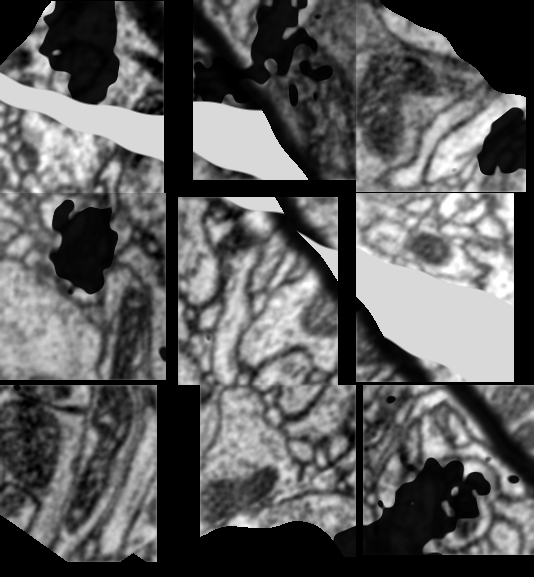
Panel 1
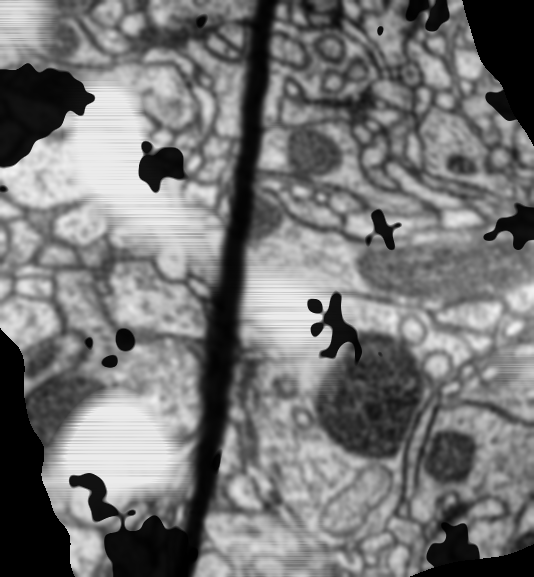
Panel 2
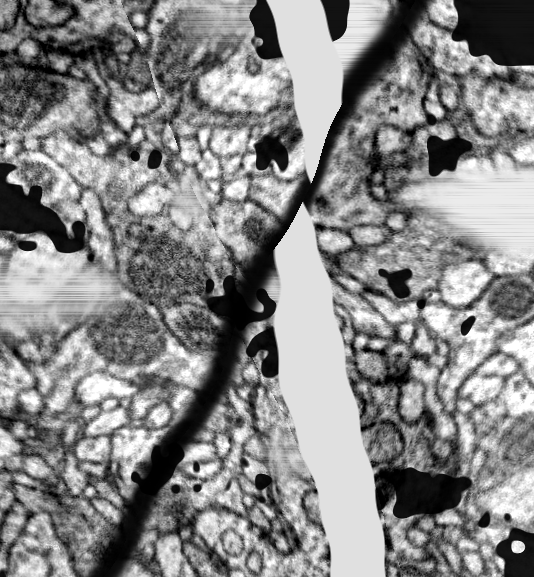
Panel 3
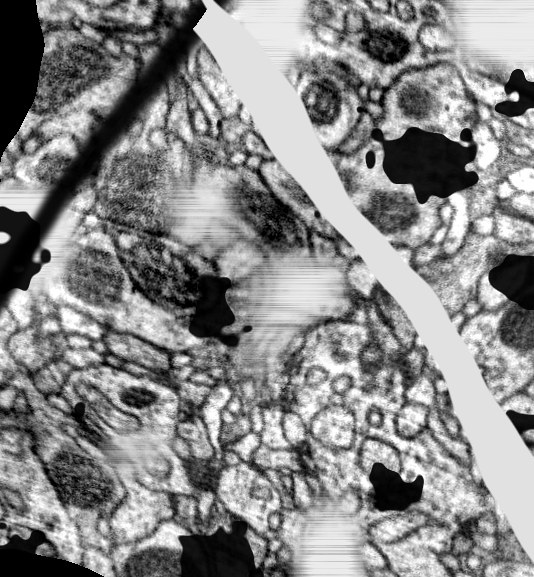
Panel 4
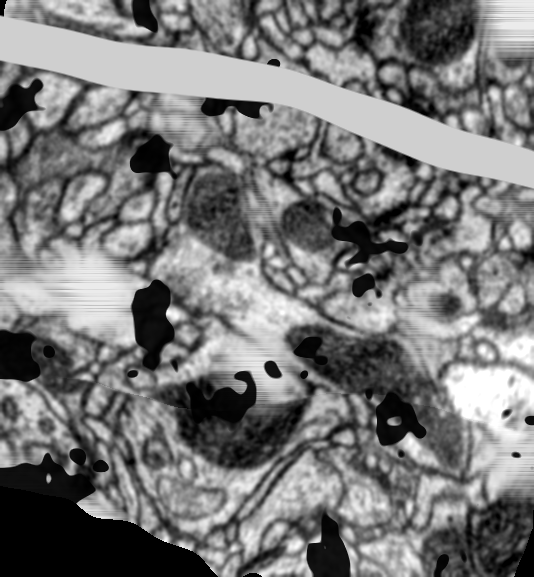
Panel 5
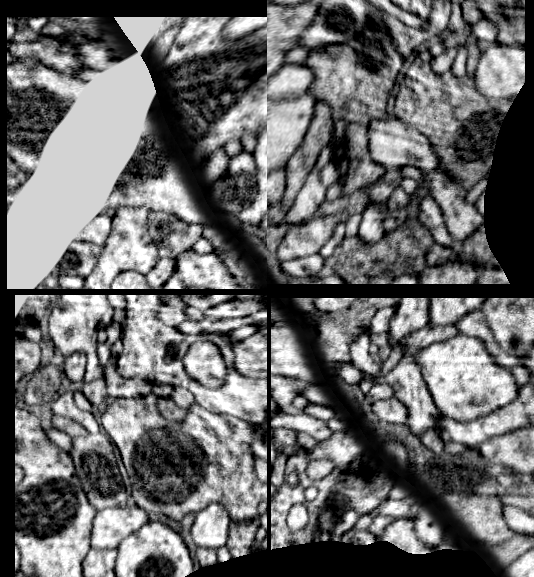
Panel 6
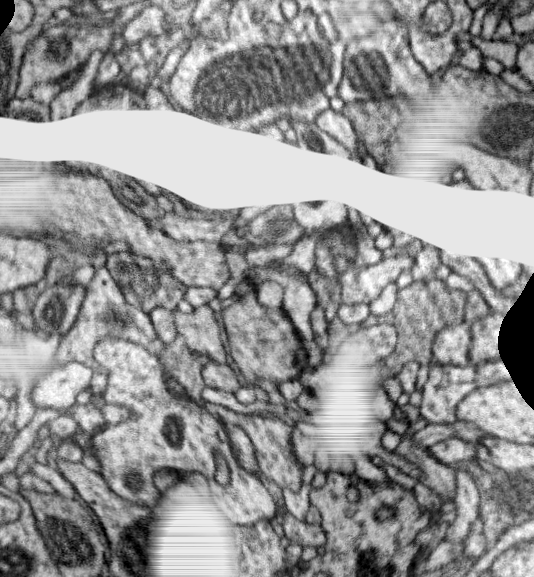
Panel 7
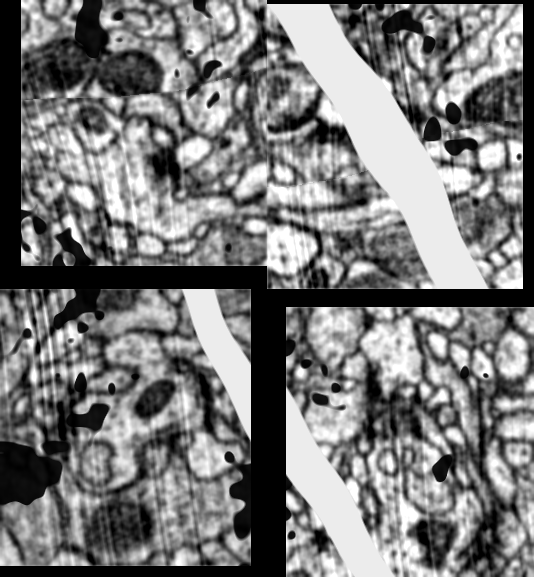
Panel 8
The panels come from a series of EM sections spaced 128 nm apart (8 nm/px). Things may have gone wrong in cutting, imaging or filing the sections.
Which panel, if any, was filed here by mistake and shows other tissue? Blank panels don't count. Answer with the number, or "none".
1

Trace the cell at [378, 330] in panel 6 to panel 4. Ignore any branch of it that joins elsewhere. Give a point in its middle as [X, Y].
[509, 342]

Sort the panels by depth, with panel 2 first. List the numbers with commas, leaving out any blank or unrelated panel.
2, 5, 6, 7, 8, 3, 4

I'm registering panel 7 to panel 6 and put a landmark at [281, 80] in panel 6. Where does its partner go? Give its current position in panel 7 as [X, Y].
[333, 122]

